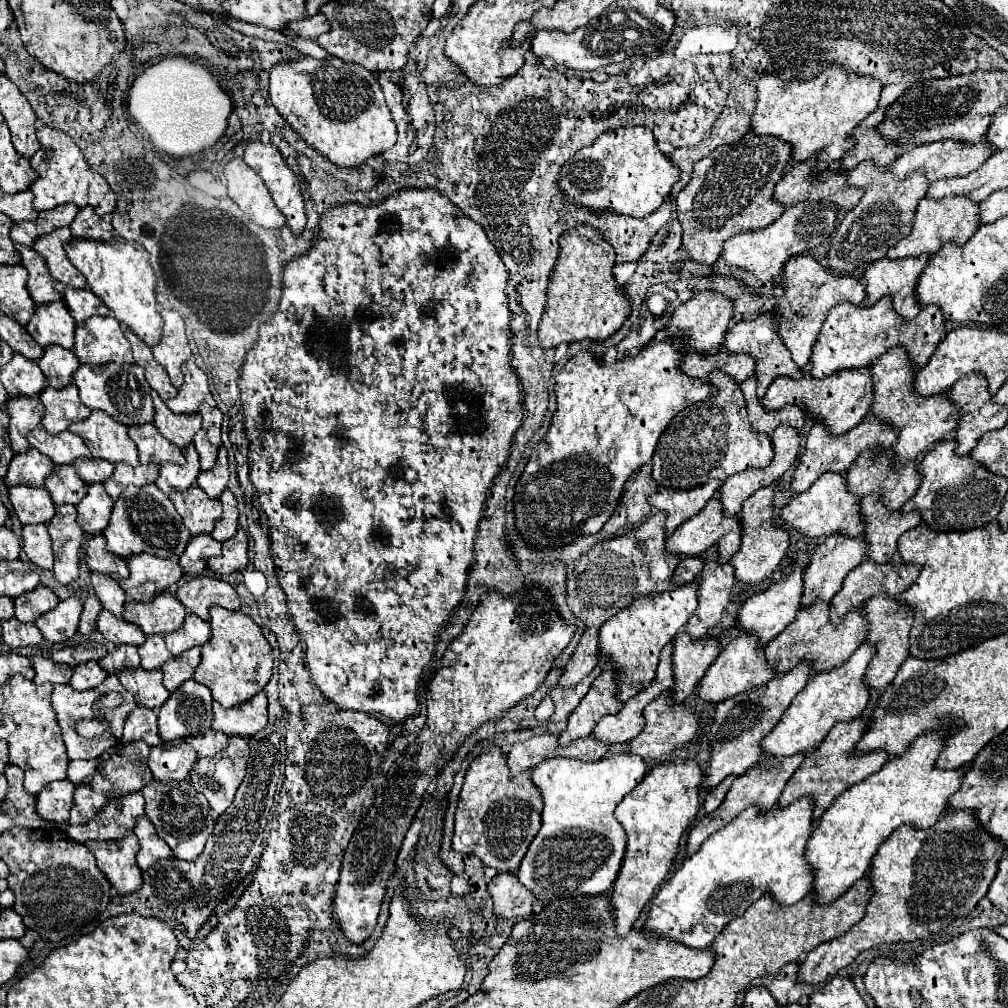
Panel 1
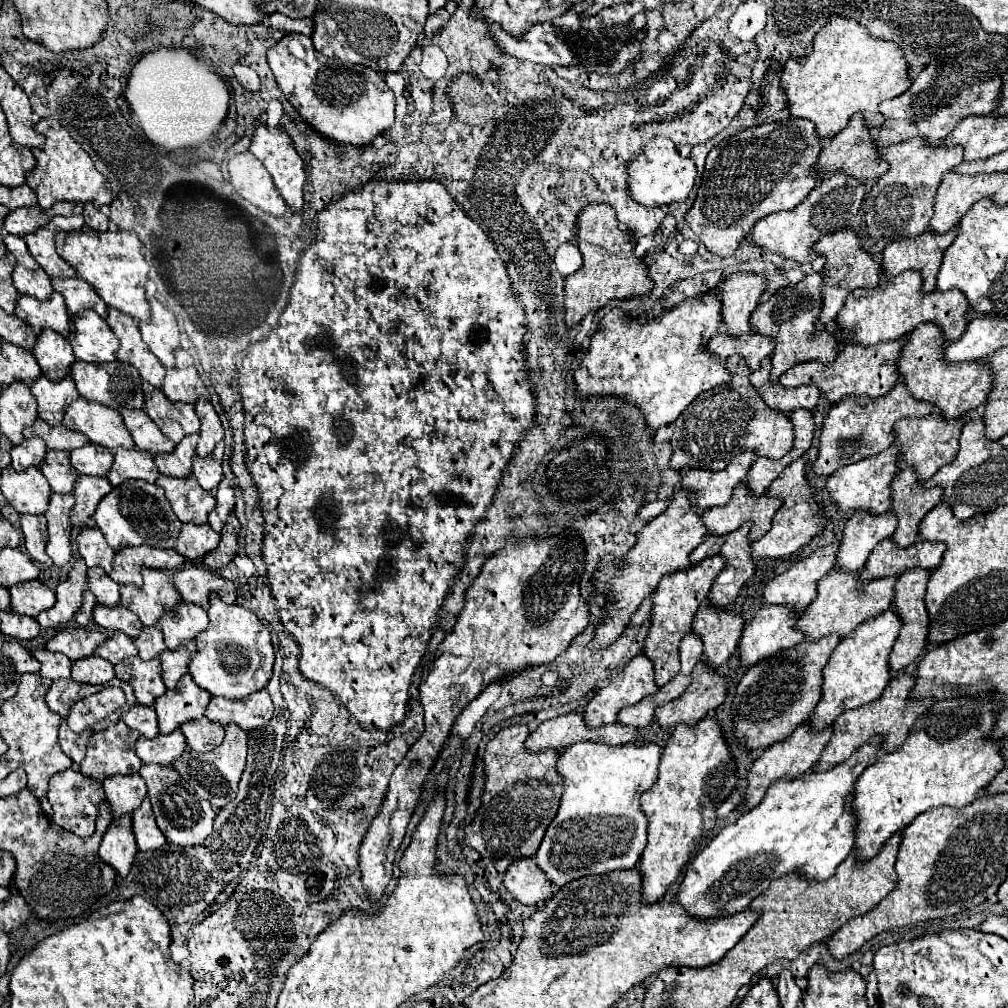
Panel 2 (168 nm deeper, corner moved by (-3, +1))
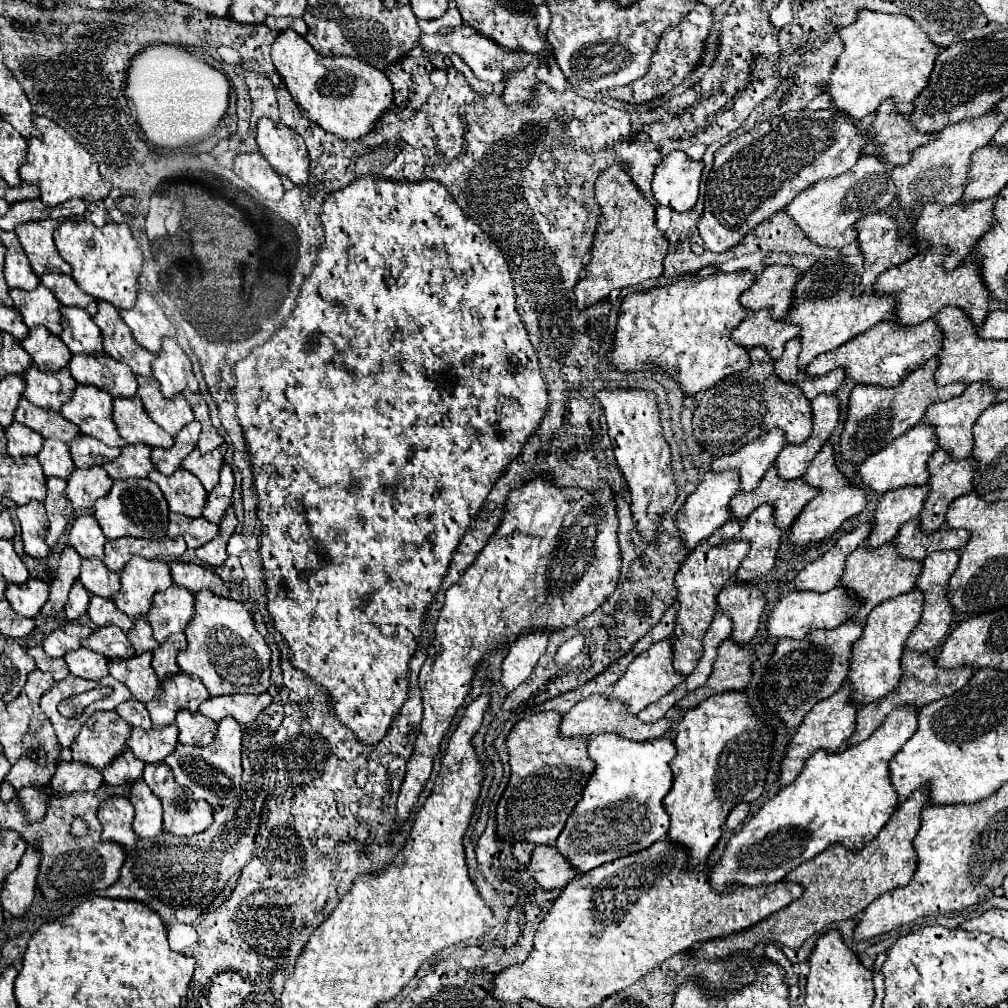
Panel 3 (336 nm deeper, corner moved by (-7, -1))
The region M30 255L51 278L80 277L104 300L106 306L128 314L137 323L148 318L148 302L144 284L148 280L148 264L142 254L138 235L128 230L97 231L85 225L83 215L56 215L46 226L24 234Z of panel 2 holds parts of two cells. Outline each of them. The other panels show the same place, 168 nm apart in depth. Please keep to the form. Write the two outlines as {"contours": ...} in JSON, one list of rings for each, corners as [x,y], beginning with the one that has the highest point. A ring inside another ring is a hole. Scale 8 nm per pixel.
{"contours":[[[[56,215],[47,222],[46,226],[29,232],[29,234],[24,234],[23,239],[30,255],[34,257],[41,270],[44,270],[48,276],[51,278],[74,278],[78,277],[78,273],[57,253],[55,237],[59,232],[73,232],[80,230],[84,225],[83,215]]],[[[84,225],[73,232],[59,232],[55,237],[55,246],[59,256],[76,270],[78,277],[92,286],[106,306],[128,314],[137,323],[148,318],[150,310],[144,294],[144,284],[148,280],[148,264],[142,254],[142,242],[136,233],[128,230],[97,231]]]]}

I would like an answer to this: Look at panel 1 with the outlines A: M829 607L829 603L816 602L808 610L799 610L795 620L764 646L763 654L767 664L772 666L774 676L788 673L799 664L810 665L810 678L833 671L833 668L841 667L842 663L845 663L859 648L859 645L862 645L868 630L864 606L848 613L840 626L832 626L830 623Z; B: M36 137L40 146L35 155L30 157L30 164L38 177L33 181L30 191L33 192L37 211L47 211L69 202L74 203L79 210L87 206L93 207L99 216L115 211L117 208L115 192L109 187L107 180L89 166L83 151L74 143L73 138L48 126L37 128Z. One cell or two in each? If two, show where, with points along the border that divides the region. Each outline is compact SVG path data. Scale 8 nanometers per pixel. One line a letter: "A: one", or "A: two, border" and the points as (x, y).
A: one
B: one

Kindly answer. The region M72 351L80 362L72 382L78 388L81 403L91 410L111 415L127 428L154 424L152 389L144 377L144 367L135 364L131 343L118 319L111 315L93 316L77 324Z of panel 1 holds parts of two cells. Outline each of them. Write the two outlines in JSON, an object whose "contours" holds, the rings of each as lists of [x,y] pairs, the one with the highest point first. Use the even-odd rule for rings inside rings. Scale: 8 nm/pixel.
{"contours":[[[[111,315],[93,316],[85,323],[77,324],[72,351],[80,364],[89,366],[112,362],[135,364],[125,328]]],[[[115,362],[104,366],[79,364],[77,371],[73,373],[72,382],[78,388],[81,403],[89,409],[105,412],[127,428],[147,423],[154,424],[152,389],[144,377],[144,367]]]]}

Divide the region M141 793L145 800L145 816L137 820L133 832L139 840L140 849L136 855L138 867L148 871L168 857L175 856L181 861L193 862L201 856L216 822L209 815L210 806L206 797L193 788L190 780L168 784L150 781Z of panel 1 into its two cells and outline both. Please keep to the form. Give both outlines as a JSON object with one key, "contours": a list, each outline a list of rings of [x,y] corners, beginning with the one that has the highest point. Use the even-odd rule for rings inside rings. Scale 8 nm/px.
{"contours":[[[[190,780],[168,784],[150,781],[141,793],[145,800],[145,816],[155,827],[157,835],[169,845],[172,856],[186,862],[193,862],[201,856],[216,822],[209,815],[210,806],[206,797],[193,788]]],[[[147,816],[137,820],[133,833],[139,840],[140,849],[136,855],[136,860],[142,871],[148,871],[160,860],[172,857],[171,848],[157,835],[155,827]]]]}

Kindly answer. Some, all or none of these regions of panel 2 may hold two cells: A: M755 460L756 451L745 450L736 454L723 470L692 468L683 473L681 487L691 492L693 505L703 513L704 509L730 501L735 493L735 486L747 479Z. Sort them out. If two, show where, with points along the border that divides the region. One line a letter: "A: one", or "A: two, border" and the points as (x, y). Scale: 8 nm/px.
A: one

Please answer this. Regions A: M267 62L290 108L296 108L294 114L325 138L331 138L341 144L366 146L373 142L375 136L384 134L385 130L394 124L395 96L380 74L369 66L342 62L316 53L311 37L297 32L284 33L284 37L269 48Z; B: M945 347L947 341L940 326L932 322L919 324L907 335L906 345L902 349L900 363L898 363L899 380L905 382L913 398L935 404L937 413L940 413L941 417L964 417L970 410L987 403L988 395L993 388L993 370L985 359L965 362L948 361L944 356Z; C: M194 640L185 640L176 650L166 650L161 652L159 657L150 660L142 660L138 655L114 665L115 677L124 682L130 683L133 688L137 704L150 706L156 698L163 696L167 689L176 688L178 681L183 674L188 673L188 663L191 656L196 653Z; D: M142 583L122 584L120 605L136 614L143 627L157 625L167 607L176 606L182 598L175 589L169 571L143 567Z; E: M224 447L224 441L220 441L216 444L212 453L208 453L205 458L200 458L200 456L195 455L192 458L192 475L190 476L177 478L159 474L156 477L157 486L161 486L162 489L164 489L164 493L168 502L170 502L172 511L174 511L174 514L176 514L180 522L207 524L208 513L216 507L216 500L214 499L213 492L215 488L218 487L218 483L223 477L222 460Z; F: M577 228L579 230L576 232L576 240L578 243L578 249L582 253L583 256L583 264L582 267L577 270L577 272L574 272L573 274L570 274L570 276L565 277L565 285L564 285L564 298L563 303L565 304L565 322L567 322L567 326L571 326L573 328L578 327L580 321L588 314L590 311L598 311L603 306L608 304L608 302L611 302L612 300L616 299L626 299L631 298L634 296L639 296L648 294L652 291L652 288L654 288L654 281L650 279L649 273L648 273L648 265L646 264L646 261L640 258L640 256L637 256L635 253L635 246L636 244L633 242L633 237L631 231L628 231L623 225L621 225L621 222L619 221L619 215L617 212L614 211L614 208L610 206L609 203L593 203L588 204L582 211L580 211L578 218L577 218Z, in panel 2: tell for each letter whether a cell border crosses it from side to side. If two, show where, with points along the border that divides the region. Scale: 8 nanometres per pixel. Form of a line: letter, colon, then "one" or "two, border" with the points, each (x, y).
A: one
B: one
C: two, border (159, 657), (160, 675), (166, 689)
D: one
E: two, border (192, 475), (206, 490), (212, 492)
F: one

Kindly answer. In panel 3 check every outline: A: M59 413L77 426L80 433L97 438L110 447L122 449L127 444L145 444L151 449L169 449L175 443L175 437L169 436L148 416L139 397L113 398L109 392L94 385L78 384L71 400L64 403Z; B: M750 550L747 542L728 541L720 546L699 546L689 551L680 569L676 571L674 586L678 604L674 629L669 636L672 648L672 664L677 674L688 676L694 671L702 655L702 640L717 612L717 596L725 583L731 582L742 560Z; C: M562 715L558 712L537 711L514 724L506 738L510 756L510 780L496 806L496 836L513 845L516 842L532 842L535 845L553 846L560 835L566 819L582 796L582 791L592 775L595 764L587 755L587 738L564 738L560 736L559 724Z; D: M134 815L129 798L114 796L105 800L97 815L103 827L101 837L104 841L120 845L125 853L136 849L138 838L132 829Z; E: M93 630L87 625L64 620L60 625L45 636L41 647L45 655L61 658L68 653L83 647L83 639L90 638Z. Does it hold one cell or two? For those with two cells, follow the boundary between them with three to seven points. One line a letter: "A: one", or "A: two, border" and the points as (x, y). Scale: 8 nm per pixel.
A: two, border (115, 398), (112, 402), (112, 419), (116, 430), (128, 443)
B: one
C: one
D: one
E: one

